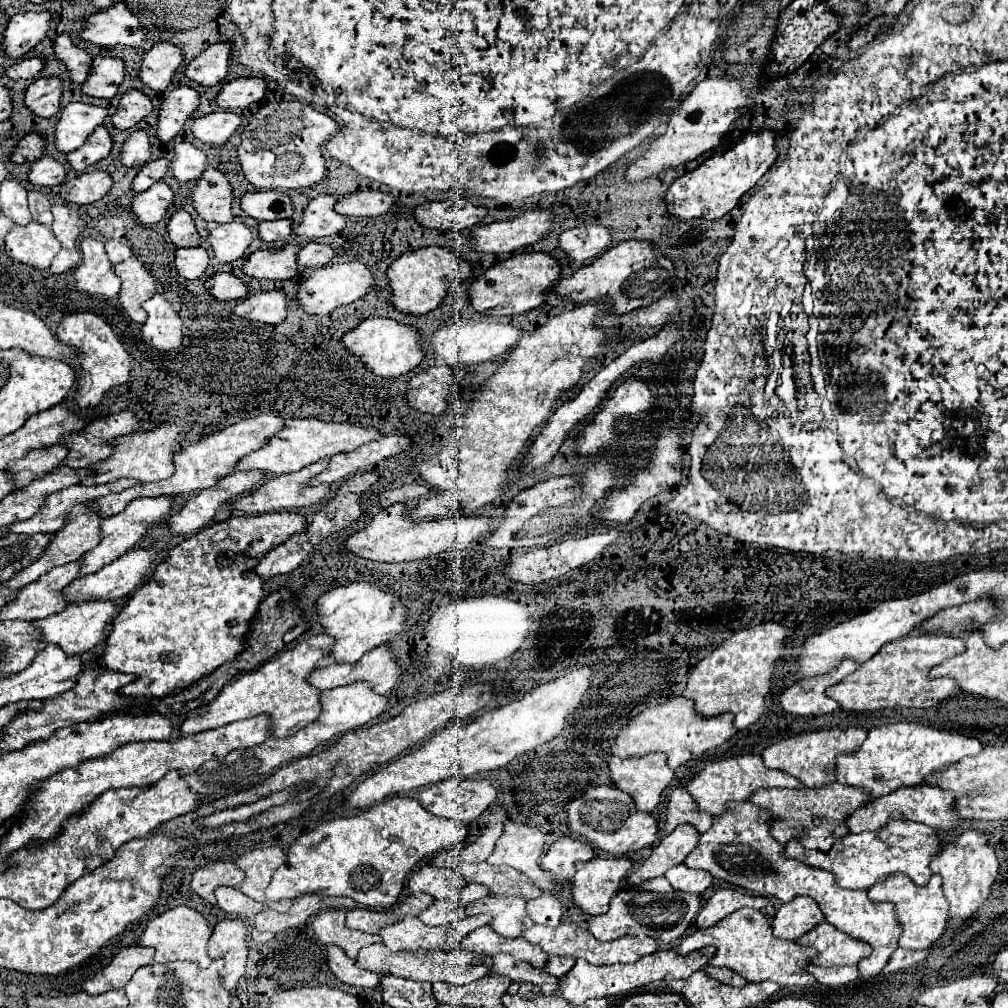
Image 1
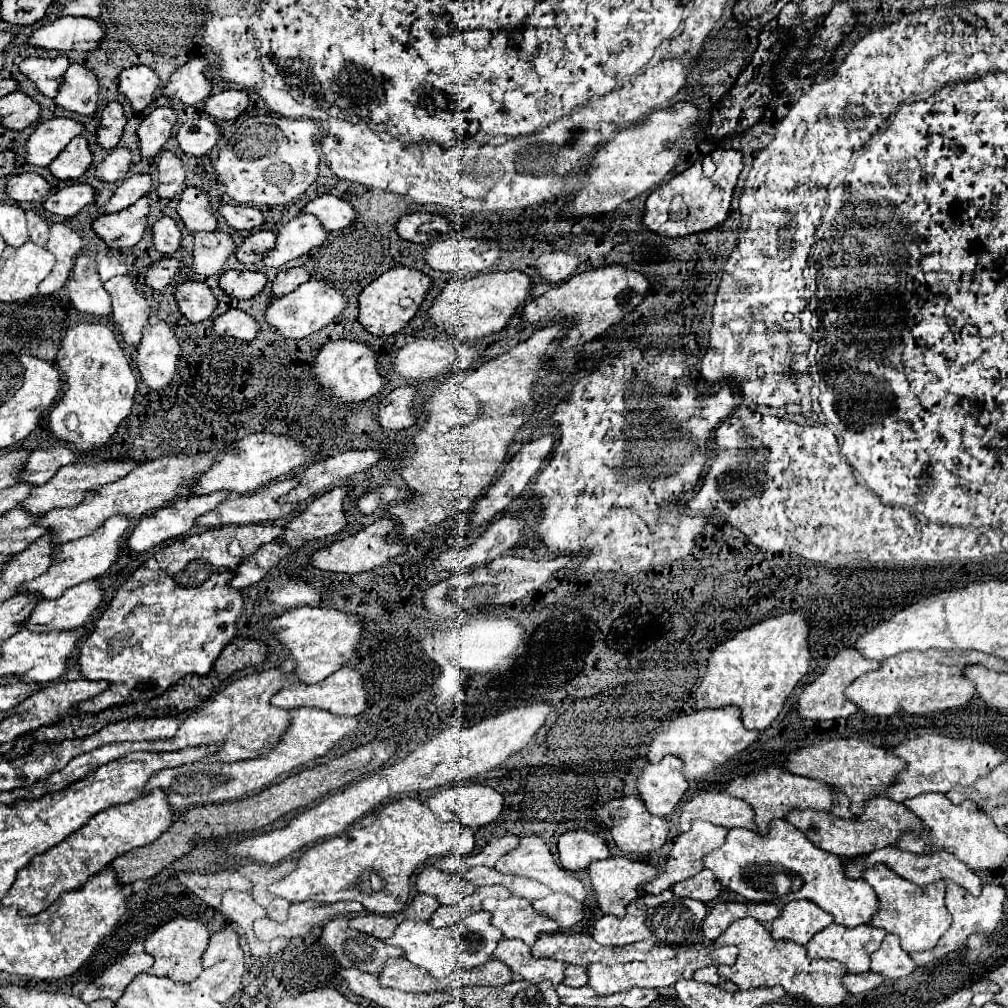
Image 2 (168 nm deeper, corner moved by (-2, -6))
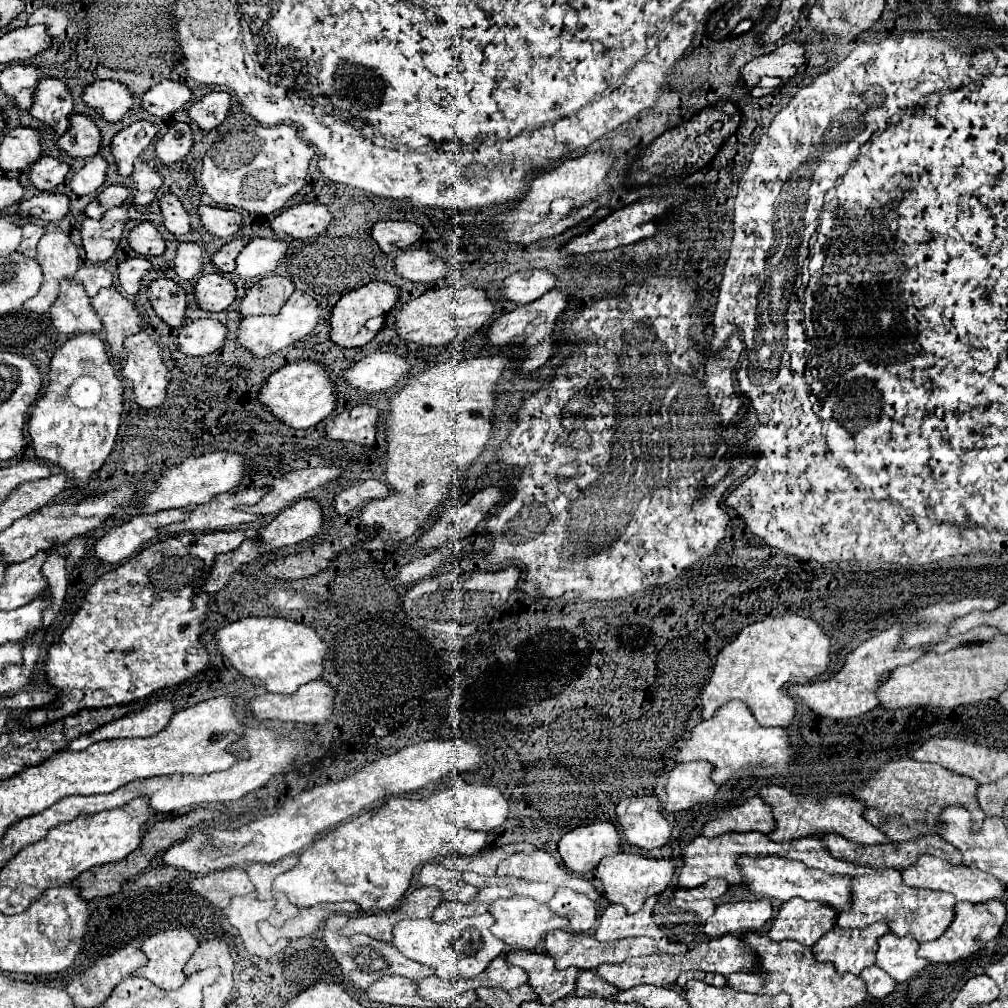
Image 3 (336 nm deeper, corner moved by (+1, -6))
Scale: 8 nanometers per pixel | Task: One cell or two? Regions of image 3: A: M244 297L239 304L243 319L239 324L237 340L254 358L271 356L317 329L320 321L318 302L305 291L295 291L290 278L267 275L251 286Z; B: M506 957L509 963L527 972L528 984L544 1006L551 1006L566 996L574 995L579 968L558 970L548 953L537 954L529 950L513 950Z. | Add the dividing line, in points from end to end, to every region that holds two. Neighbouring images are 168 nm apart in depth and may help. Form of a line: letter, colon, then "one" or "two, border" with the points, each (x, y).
A: two, border (296, 291), (284, 302), (277, 312), (273, 314), (250, 315), (243, 318)
B: one

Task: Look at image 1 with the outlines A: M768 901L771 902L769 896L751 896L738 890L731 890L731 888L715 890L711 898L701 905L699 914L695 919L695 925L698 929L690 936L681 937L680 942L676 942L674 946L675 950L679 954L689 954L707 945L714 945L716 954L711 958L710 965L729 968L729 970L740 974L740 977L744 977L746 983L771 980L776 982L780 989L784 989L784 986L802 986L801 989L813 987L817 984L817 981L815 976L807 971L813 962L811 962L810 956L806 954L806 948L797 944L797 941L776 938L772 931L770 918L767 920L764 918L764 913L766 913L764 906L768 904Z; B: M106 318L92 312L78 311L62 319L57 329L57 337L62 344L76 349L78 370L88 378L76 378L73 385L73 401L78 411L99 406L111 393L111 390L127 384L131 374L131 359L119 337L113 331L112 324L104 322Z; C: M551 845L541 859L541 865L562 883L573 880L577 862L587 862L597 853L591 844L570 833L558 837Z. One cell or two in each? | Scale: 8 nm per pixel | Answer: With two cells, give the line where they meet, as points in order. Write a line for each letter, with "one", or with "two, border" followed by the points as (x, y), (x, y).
A: two, border (763, 910), (749, 906), (739, 907), (714, 925), (698, 929)
B: one
C: one

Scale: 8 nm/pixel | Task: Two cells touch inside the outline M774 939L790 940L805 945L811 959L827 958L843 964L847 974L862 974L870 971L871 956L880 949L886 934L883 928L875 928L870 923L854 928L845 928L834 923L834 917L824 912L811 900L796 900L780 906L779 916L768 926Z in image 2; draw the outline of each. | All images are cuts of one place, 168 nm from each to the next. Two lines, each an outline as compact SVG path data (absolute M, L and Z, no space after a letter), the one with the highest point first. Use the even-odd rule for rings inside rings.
M796 900L780 906L779 916L768 929L774 939L806 945L820 930L834 923L834 917L811 900Z
M830 923L820 930L805 947L807 956L811 959L827 958L843 964L847 974L862 974L870 971L871 956L880 949L881 942L886 934L883 928L875 928L870 923L862 924L854 928L845 928L841 924Z

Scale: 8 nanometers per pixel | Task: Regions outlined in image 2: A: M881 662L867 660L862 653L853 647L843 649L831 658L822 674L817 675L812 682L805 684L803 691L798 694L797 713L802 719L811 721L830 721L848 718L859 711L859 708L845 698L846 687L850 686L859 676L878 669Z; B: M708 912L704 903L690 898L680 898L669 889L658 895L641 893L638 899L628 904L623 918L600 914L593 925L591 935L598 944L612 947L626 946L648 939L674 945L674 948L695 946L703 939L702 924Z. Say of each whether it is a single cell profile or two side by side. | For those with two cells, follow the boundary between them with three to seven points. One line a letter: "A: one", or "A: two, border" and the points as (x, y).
A: one
B: one

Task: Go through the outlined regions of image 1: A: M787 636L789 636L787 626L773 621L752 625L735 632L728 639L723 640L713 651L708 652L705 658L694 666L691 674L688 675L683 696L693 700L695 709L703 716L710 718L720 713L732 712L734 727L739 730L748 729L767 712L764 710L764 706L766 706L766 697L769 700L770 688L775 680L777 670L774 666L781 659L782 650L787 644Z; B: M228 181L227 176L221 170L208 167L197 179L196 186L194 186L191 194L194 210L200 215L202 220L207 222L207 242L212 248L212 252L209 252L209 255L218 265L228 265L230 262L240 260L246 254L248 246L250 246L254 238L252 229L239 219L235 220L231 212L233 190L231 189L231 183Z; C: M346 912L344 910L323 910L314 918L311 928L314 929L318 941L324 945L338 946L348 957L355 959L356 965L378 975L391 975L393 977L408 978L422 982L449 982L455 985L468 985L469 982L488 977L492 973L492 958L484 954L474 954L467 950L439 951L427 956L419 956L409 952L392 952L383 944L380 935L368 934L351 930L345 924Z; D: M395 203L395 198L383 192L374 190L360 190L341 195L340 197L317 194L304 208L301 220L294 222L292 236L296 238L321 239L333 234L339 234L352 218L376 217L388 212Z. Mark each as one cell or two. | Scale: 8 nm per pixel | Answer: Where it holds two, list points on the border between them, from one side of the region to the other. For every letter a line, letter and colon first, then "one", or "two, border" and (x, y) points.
A: one
B: two, border (234, 219), (223, 223), (215, 221), (207, 223)
C: two, border (382, 943), (376, 942), (365, 945), (355, 959)
D: two, border (337, 197), (332, 207), (349, 220)

